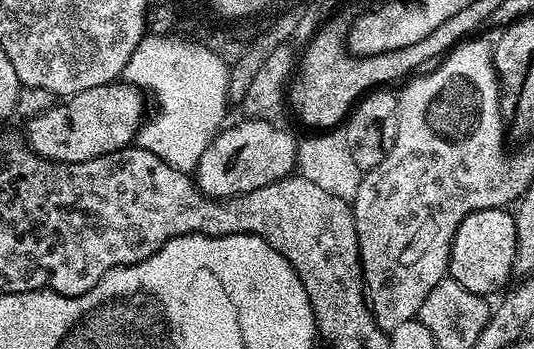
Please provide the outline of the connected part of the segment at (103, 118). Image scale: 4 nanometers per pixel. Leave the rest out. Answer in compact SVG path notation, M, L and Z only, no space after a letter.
M112 83L93 87L68 96L66 98L67 105L55 103L43 114L37 114L26 122L26 144L39 157L48 157L51 161L87 161L90 157L117 153L120 149L128 148L136 140L139 126L145 117L142 96L144 97L144 94L136 86L126 83Z

